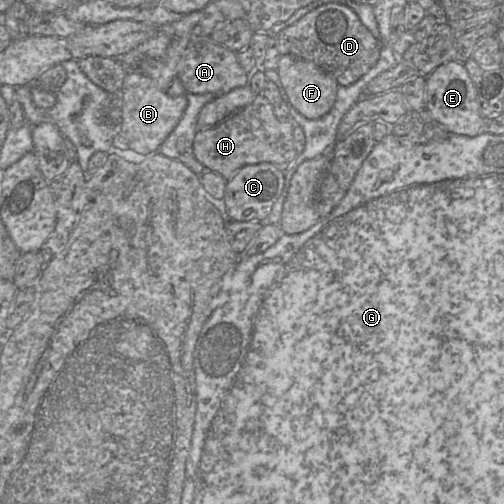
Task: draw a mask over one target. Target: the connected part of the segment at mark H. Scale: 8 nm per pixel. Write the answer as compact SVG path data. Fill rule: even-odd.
M259 94L250 105L216 126L197 131L193 154L207 171L217 173L227 181L246 165L271 163L284 171L298 156L293 142L294 124L291 117L279 120L274 114L274 106Z

